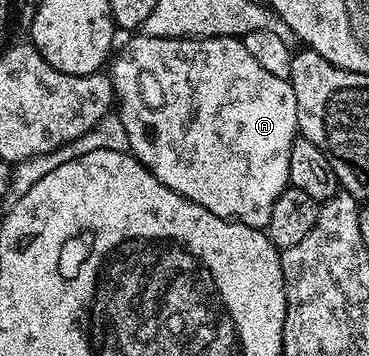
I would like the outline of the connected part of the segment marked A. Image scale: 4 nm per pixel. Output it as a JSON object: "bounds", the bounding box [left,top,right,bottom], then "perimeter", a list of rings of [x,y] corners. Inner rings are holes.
{"bounds":[109,34,299,229],"perimeter":[[[136,34],[114,56],[110,64],[109,78],[115,90],[115,103],[117,114],[125,130],[129,135],[130,154],[138,159],[161,185],[173,189],[181,197],[209,209],[222,219],[233,219],[236,223],[244,223],[250,227],[266,229],[269,225],[269,217],[273,213],[273,203],[277,197],[289,186],[289,153],[293,149],[299,129],[297,121],[297,97],[293,97],[293,89],[290,82],[281,77],[273,77],[268,73],[245,49],[242,38],[233,35],[208,35],[206,37],[188,37],[186,39],[166,39],[165,37],[153,37],[152,35]]]}

